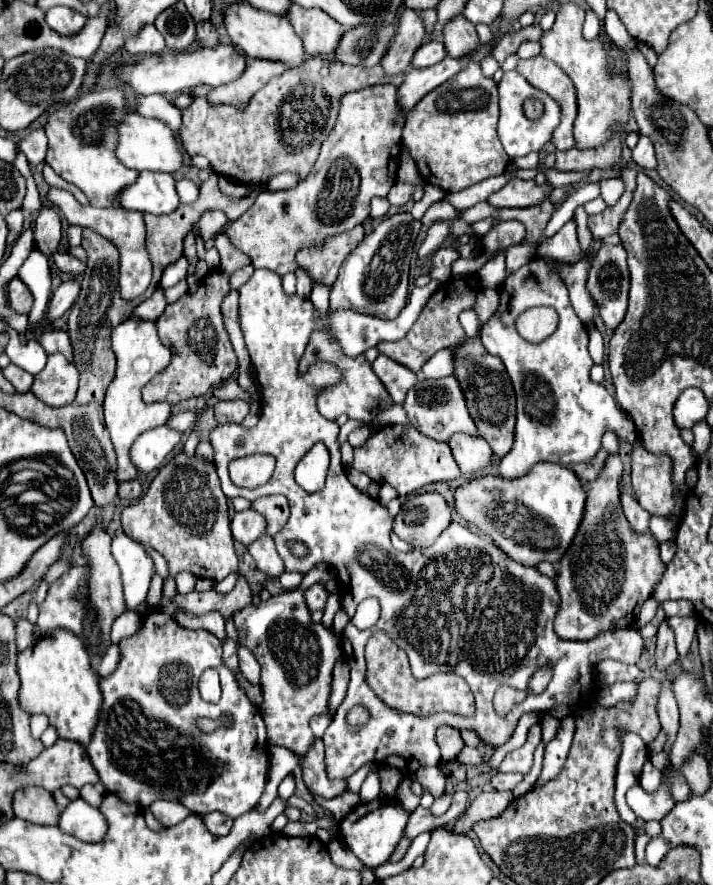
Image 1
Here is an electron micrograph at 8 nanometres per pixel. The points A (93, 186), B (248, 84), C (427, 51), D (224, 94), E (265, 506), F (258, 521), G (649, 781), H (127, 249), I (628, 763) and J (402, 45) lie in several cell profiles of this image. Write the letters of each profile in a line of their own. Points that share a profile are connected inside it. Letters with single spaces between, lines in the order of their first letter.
A
B D
C
E
F
G
H
I
J

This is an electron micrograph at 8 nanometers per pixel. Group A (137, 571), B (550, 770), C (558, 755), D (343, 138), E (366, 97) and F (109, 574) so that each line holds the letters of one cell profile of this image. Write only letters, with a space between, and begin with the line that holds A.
A
B C
D E
F

